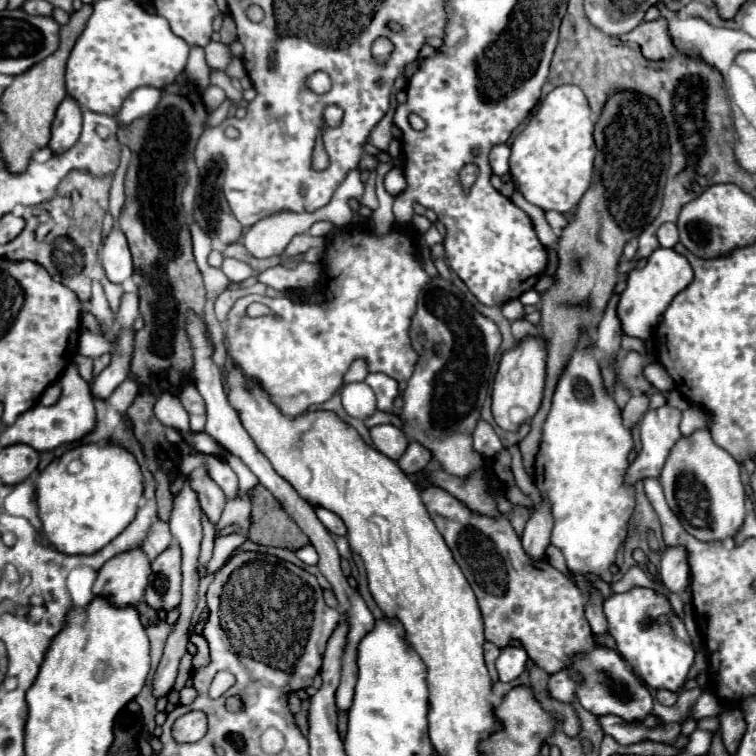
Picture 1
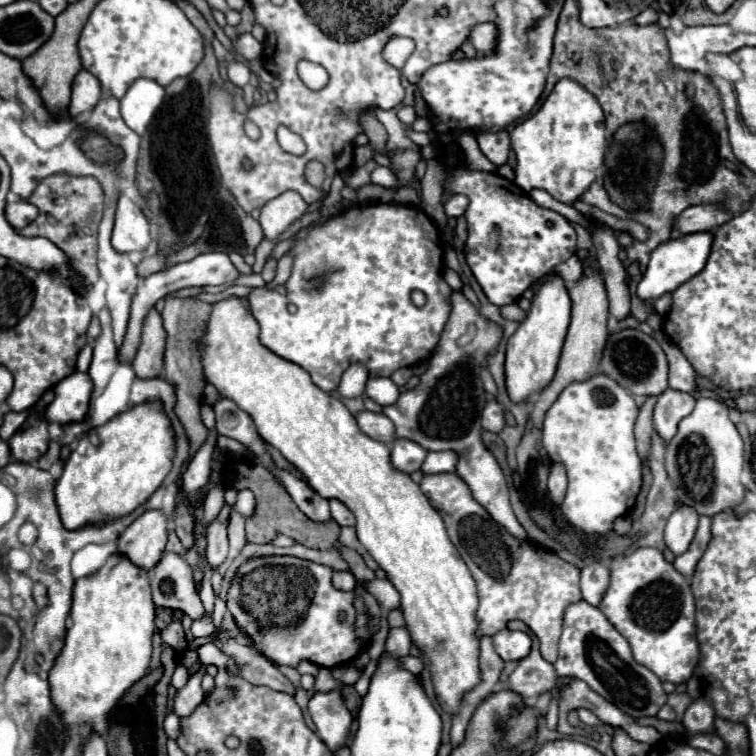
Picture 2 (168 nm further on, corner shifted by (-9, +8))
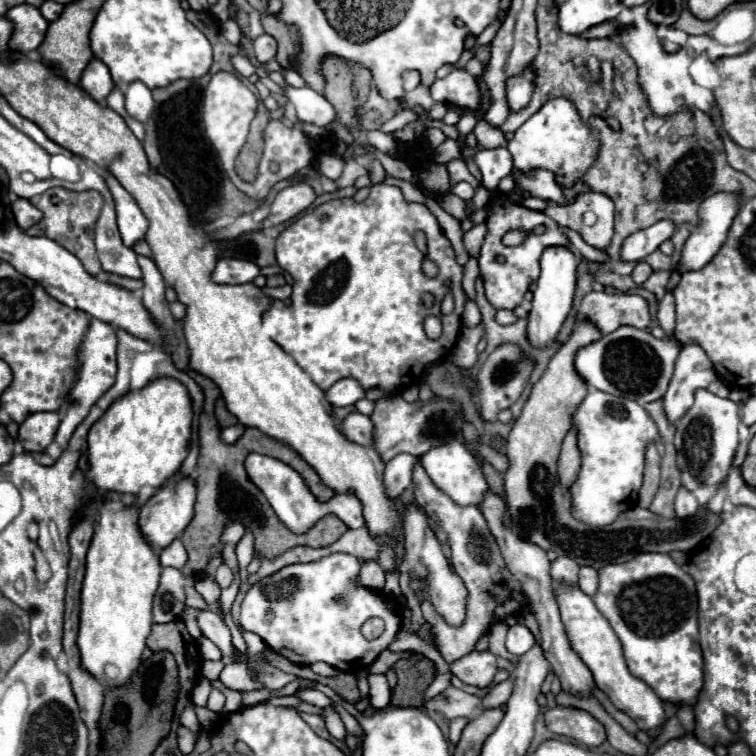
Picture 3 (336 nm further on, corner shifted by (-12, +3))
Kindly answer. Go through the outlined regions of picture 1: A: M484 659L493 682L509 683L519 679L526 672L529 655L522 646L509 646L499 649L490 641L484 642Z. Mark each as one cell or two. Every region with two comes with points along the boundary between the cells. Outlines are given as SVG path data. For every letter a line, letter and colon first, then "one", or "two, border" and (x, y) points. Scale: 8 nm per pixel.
A: two, border (501, 650), (495, 661), (495, 669), (499, 679)

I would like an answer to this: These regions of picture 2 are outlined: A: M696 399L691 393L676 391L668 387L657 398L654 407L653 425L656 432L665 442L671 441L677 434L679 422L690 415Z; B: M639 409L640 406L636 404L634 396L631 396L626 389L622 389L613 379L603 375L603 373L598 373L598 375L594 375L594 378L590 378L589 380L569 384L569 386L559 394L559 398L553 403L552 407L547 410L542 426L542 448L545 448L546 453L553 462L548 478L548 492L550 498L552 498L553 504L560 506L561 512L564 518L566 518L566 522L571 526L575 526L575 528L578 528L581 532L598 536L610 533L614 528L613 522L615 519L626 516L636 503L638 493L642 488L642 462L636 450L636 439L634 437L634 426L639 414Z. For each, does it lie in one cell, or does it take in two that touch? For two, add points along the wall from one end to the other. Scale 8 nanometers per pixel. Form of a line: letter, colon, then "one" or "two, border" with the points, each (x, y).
A: one
B: two, border (553, 463), (560, 461), (564, 465), (567, 478), (566, 491), (560, 506)

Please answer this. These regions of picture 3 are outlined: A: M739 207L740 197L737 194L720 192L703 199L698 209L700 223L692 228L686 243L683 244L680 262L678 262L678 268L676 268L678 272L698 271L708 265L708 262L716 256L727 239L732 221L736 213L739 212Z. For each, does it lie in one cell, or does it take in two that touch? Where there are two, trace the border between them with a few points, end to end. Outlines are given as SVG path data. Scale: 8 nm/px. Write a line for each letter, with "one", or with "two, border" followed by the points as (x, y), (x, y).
A: one

